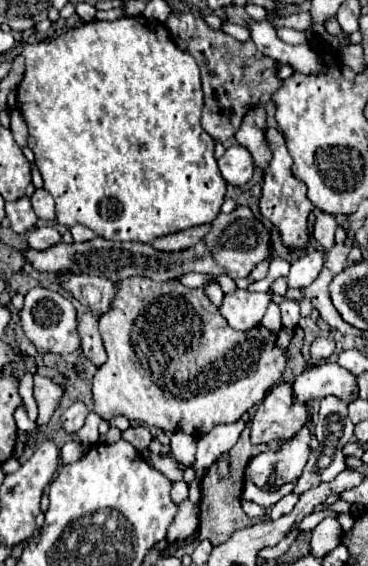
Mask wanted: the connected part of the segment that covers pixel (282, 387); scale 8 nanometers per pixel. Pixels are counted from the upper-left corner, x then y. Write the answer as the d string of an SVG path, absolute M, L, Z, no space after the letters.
M278 383L262 399L252 419L252 443L294 437L310 421L306 403L298 403L290 383Z

